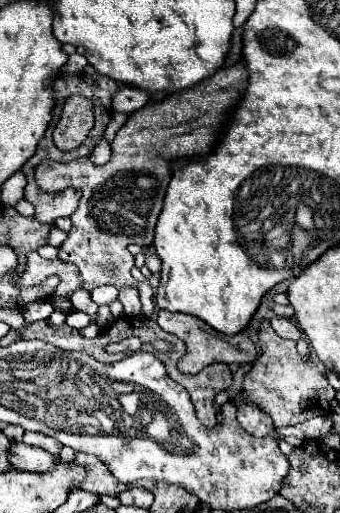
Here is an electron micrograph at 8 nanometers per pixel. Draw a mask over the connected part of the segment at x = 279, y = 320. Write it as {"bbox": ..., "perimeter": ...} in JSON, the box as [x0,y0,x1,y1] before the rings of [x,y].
{"bbox":[270,316,300,340],"perimeter":[[[276,316],[270,320],[270,326],[278,332],[278,336],[282,338],[288,338],[288,340],[298,340],[300,338],[300,330],[296,328],[294,322],[290,322],[288,318],[282,318],[282,316]]]}

